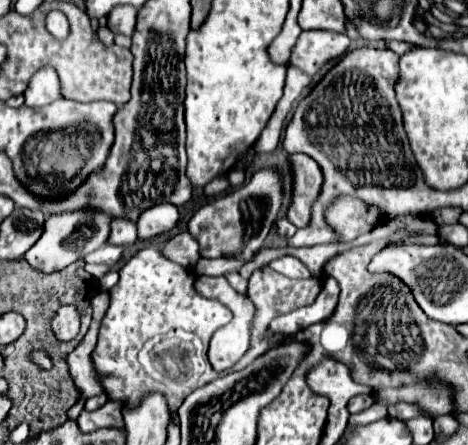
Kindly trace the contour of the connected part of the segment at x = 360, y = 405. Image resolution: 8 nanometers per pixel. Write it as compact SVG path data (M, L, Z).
M354 396L348 402L348 412L350 414L358 414L358 412L366 410L368 406L372 406L372 404L374 404L374 398L372 396Z

